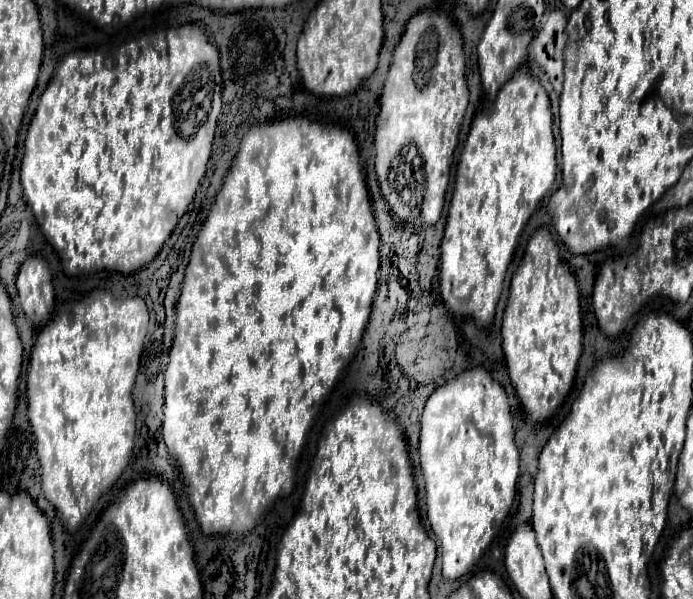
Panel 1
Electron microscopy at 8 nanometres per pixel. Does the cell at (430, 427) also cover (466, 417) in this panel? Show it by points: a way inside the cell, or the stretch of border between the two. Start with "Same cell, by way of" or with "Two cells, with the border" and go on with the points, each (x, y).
Same cell, by way of (448, 421)

